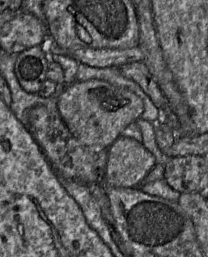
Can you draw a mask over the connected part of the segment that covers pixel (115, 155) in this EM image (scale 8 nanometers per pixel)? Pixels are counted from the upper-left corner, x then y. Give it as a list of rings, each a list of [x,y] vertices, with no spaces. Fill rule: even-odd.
[[[119,136],[108,149],[104,184],[115,188],[134,188],[156,164],[156,158],[141,142]]]

